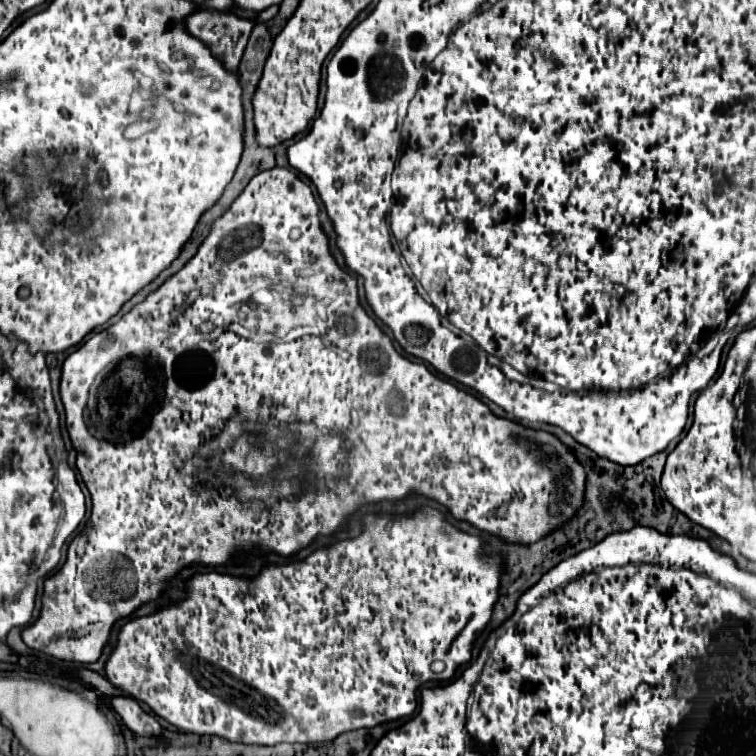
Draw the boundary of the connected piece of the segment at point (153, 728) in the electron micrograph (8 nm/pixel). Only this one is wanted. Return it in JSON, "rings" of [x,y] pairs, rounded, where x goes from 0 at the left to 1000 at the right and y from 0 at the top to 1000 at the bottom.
{"rings":[[[155,921],[147,926],[147,931],[149,931],[152,942],[160,947],[163,958],[173,968],[179,968],[184,974],[194,974],[194,976],[213,974],[216,963],[210,960],[210,955],[200,944],[189,942],[189,937],[181,931],[181,926],[168,923],[168,921]]]}

